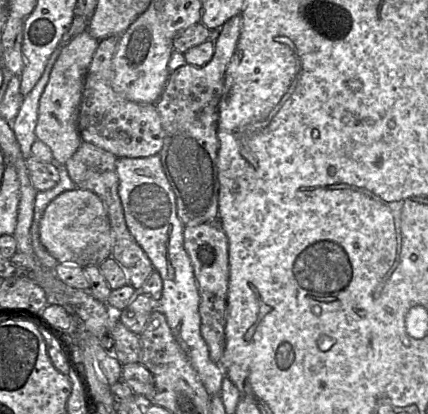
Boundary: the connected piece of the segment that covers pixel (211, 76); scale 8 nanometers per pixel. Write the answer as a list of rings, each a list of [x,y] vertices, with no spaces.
[[[234,16],[220,28],[214,42],[212,59],[204,66],[184,64],[168,76],[165,88],[156,102],[164,130],[163,146],[159,152],[164,173],[175,195],[177,215],[183,227],[193,227],[218,217],[219,179],[217,155],[219,140],[217,137],[220,100],[224,89],[224,78],[242,30],[241,16]]]

